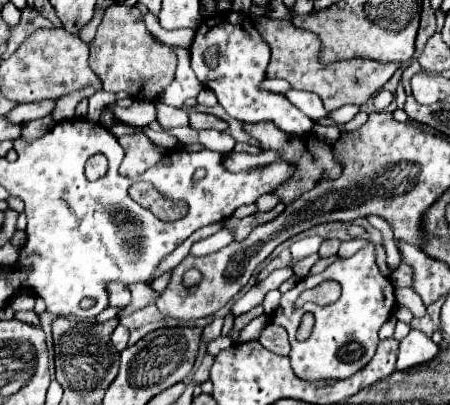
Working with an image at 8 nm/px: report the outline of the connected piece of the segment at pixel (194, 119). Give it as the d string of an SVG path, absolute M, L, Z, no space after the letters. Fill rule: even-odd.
M189 111L189 127L193 129L215 129L217 131L225 131L229 125L227 122L219 119L215 115L207 115L207 113L199 113L199 111Z

